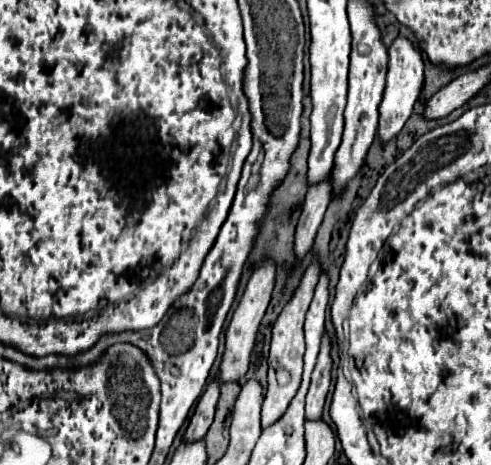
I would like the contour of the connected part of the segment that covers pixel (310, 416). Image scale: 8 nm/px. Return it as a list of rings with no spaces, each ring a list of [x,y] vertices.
[[[324,335],[318,363],[316,363],[316,369],[312,373],[312,383],[310,383],[310,389],[306,395],[306,419],[308,421],[318,421],[322,417],[324,401],[328,395],[328,387],[330,387],[330,367],[332,367],[330,339]]]

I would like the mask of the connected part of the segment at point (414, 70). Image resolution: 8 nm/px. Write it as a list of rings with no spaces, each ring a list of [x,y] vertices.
[[[396,39],[394,45],[388,49],[390,61],[388,61],[388,77],[386,77],[386,89],[384,89],[384,99],[378,107],[380,121],[378,121],[378,141],[384,145],[390,139],[394,139],[400,129],[404,127],[406,119],[410,117],[414,103],[420,95],[422,83],[424,83],[424,61],[422,55],[414,49],[414,45],[408,39]]]

